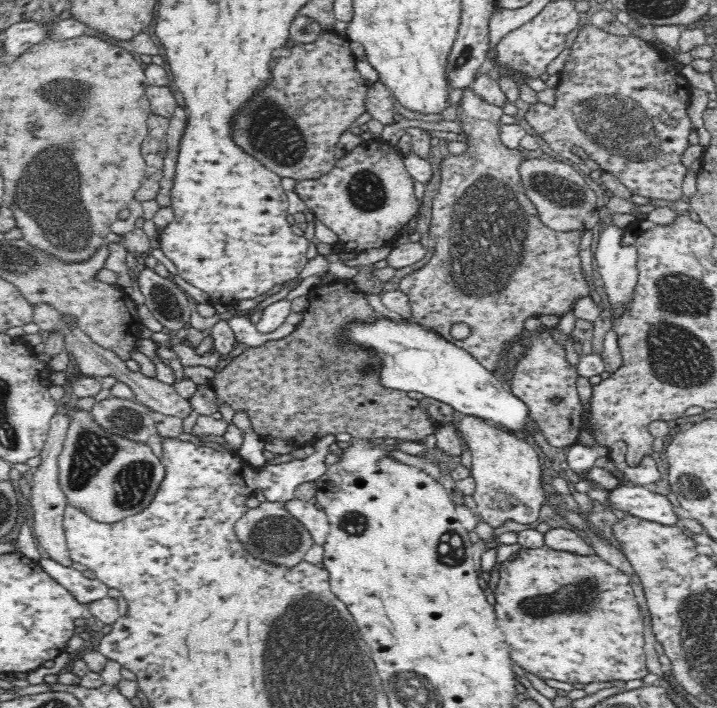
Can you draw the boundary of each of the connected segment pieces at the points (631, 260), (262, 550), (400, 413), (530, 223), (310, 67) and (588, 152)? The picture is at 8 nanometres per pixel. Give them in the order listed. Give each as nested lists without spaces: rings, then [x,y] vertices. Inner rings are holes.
[[[605,215],[605,218],[608,225],[599,234],[595,258],[604,282],[603,286],[612,305],[611,312],[616,314],[616,310],[620,310],[631,300],[633,286],[638,278],[638,269],[636,268],[638,255],[634,247],[623,242],[623,230],[611,224],[607,215]]]
[[[262,502],[256,508],[249,509],[235,524],[236,537],[244,544],[246,553],[267,564],[294,568],[304,561],[304,555],[315,541],[310,532],[294,516],[284,509],[282,502]]]
[[[336,280],[334,283],[319,284],[314,287],[308,293],[308,297],[310,305],[308,309],[304,311],[304,319],[299,324],[299,327],[296,327],[292,333],[280,340],[265,342],[259,347],[248,347],[246,351],[233,358],[230,364],[224,366],[224,368],[219,371],[214,371],[213,378],[207,382],[207,384],[210,385],[215,393],[214,402],[216,407],[219,408],[222,404],[227,404],[232,408],[234,414],[240,411],[242,411],[242,413],[248,413],[250,427],[252,427],[255,433],[260,435],[262,440],[282,439],[286,441],[286,443],[290,443],[290,446],[305,446],[310,442],[313,443],[313,441],[320,439],[322,436],[339,432],[348,432],[351,436],[361,438],[394,438],[394,440],[399,440],[400,442],[420,442],[429,434],[434,433],[438,426],[433,423],[430,416],[420,408],[420,401],[408,397],[408,393],[392,391],[380,385],[380,381],[378,381],[378,357],[376,357],[376,355],[372,355],[368,349],[358,347],[358,345],[354,345],[354,343],[344,343],[342,345],[342,343],[336,341],[338,330],[340,330],[346,322],[350,322],[350,320],[365,320],[365,322],[370,322],[370,320],[376,318],[377,312],[368,306],[368,302],[366,302],[366,298],[364,297],[364,292],[362,292],[354,282]]]
[[[470,88],[463,90],[462,98],[457,104],[455,109],[456,119],[452,120],[458,123],[461,131],[458,134],[465,136],[464,141],[466,143],[466,150],[461,154],[446,156],[441,161],[441,183],[439,191],[432,200],[431,207],[431,221],[428,230],[428,238],[434,242],[434,252],[432,257],[422,267],[413,270],[406,276],[399,280],[398,288],[402,292],[406,292],[408,300],[410,301],[411,316],[415,318],[422,326],[431,328],[434,332],[437,332],[442,338],[449,340],[452,344],[458,345],[460,348],[466,349],[482,366],[485,366],[490,371],[499,374],[500,365],[498,364],[498,358],[500,358],[500,352],[502,349],[507,349],[511,341],[514,341],[524,330],[524,320],[526,318],[539,317],[541,314],[561,314],[572,310],[574,304],[583,296],[590,294],[590,287],[586,283],[586,278],[582,274],[582,266],[580,265],[580,233],[578,231],[560,232],[553,228],[547,227],[538,216],[536,207],[530,202],[530,199],[522,192],[519,165],[523,162],[525,154],[521,155],[516,148],[508,148],[500,140],[500,116],[504,114],[501,107],[492,105],[480,96],[476,95]],[[458,322],[464,322],[470,328],[470,334],[464,339],[455,339],[450,333],[450,329],[453,324]]]
[[[323,30],[315,42],[290,44],[290,56],[274,58],[270,82],[250,98],[250,104],[246,104],[242,112],[236,112],[236,118],[232,116],[230,120],[230,137],[245,154],[250,154],[279,177],[294,181],[317,179],[334,169],[338,138],[365,111],[369,88],[368,81],[356,67],[357,58],[350,43],[344,34]]]
[[[592,24],[583,25],[580,29],[574,32],[576,39],[570,46],[570,54],[564,62],[564,68],[558,74],[559,83],[555,89],[556,99],[554,106],[538,103],[530,105],[526,108],[524,119],[529,124],[542,140],[554,150],[562,160],[568,159],[572,164],[581,164],[587,157],[598,163],[600,169],[604,173],[616,175],[622,184],[630,190],[632,194],[638,196],[646,196],[646,198],[656,198],[656,200],[673,200],[676,201],[682,196],[682,178],[687,172],[687,168],[680,162],[680,156],[686,148],[688,148],[688,134],[693,126],[690,124],[690,119],[687,117],[687,106],[690,103],[690,88],[686,77],[678,71],[672,64],[663,57],[663,54],[657,52],[656,48],[650,43],[645,42],[641,38],[632,36],[616,36],[616,34],[608,34],[596,28]]]

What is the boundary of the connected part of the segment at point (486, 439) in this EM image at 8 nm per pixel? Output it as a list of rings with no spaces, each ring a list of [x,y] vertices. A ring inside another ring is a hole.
[[[457,415],[454,426],[471,452],[471,476],[476,483],[472,496],[478,505],[478,518],[493,529],[508,521],[535,522],[545,498],[540,459],[531,441],[479,416]]]

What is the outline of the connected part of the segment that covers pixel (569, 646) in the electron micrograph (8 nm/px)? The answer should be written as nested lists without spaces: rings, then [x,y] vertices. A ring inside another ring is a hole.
[[[544,545],[542,548],[522,548],[516,553],[514,560],[507,559],[500,568],[500,582],[495,589],[495,615],[498,619],[498,628],[505,637],[504,642],[508,645],[508,653],[511,660],[516,662],[518,666],[536,674],[538,678],[552,678],[552,680],[560,680],[560,682],[580,682],[580,684],[590,684],[590,682],[612,682],[612,680],[638,680],[644,678],[649,673],[647,669],[647,658],[645,655],[645,637],[643,634],[643,618],[638,606],[634,589],[631,586],[629,577],[622,573],[619,569],[612,568],[606,564],[598,555],[574,554],[568,551],[558,551]]]

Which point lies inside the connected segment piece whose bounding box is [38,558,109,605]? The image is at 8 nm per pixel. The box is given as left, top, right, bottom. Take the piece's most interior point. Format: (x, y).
(84, 590)

